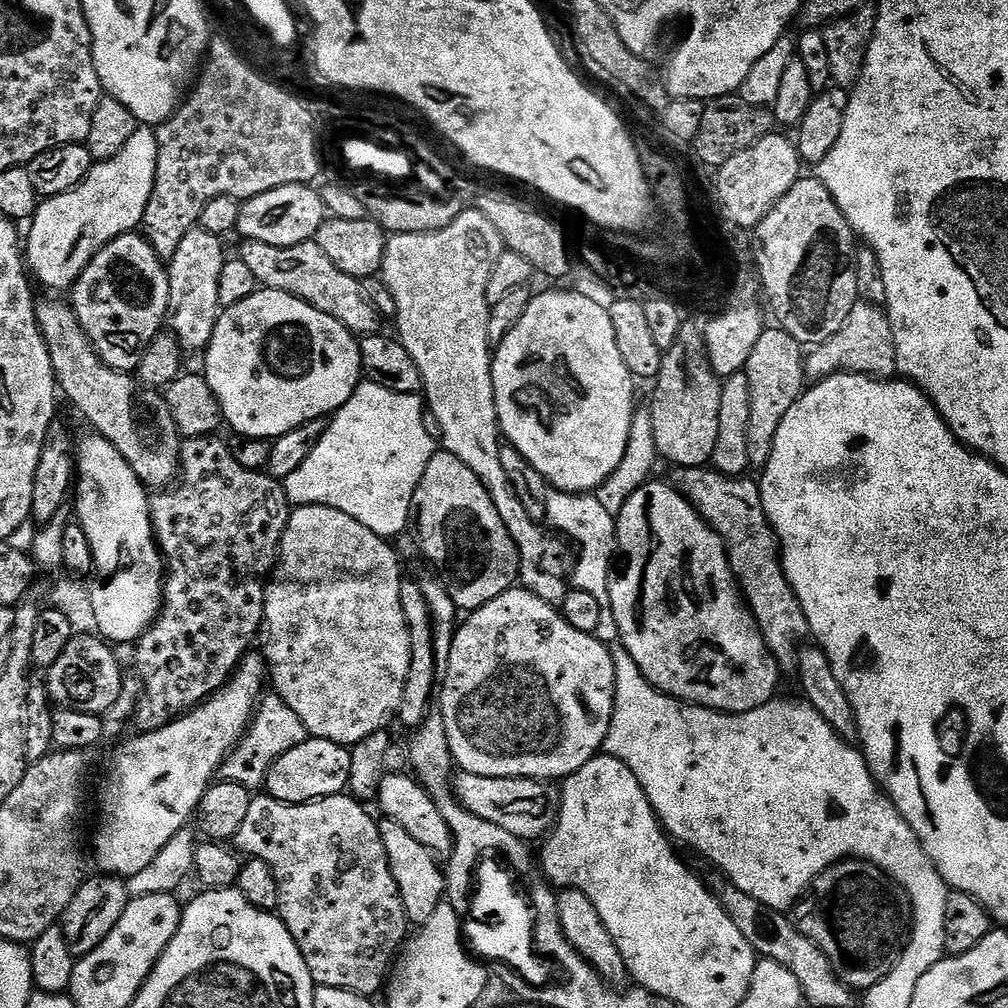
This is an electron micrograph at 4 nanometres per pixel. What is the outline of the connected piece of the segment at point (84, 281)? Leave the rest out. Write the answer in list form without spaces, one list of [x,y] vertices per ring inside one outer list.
[[[128,232],[124,236],[119,236],[110,241],[106,246],[102,246],[102,250],[98,250],[98,254],[94,254],[94,258],[86,266],[86,270],[82,270],[82,274],[76,279],[75,284],[70,289],[70,303],[76,312],[78,322],[82,326],[84,333],[88,335],[88,340],[92,343],[96,353],[100,355],[100,359],[104,361],[106,366],[110,366],[119,372],[135,373],[140,366],[140,360],[152,344],[152,339],[155,336],[161,335],[162,329],[165,327],[168,318],[168,303],[170,302],[170,278],[168,277],[168,269],[165,261],[160,259],[160,255],[154,250],[154,246],[150,246],[150,242],[145,240],[143,235],[136,232]]]

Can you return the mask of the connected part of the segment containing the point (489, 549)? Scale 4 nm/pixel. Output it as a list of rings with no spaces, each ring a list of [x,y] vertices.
[[[443,450],[430,458],[426,474],[414,490],[411,523],[425,558],[440,571],[439,579],[461,613],[477,612],[519,581],[520,555],[514,538],[510,538],[486,486],[462,458]]]

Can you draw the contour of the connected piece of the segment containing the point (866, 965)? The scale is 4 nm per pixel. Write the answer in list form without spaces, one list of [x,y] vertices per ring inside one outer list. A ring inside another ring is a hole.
[[[842,860],[840,865],[844,867],[844,876],[830,888],[826,898],[832,900],[832,908],[818,912],[820,916],[816,919],[826,926],[838,950],[842,964],[836,977],[840,983],[851,990],[867,990],[887,978],[908,945],[912,934],[912,905],[903,891],[885,877],[884,871],[873,864],[864,860]],[[848,972],[864,978],[842,978]]]

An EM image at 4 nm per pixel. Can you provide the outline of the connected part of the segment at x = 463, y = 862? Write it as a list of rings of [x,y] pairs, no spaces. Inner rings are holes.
[[[438,710],[429,711],[428,716],[411,733],[412,741],[408,744],[408,760],[412,763],[411,771],[415,779],[424,785],[424,789],[434,798],[442,818],[446,818],[446,826],[450,826],[454,838],[454,850],[446,865],[446,900],[453,910],[461,914],[467,913],[470,907],[470,897],[474,889],[474,873],[482,858],[489,854],[504,855],[520,868],[528,868],[532,864],[532,852],[525,841],[502,830],[492,822],[484,821],[472,814],[459,803],[453,795],[452,760],[454,754],[450,750],[450,738],[444,716]]]

